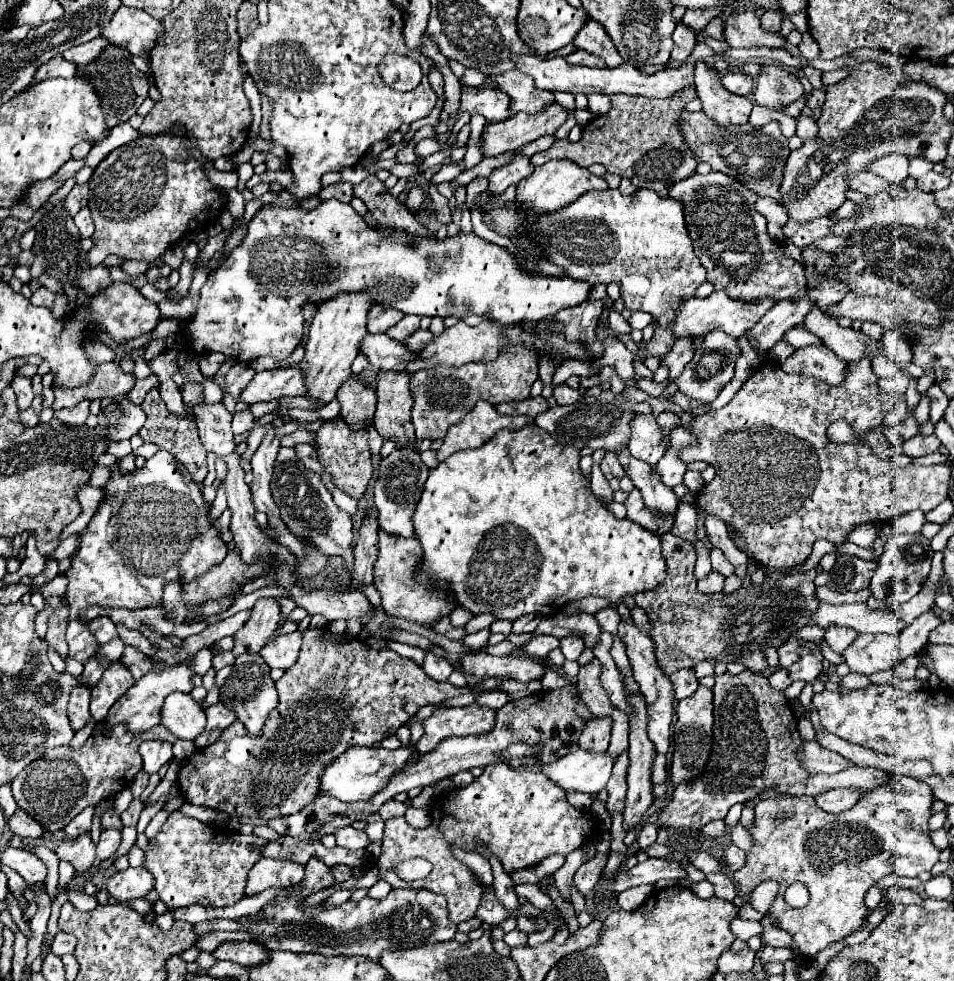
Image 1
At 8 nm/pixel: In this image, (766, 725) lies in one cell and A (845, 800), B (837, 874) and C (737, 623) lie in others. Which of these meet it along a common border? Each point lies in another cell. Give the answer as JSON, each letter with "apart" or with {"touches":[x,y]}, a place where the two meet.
{"A":{"touches":[840,787]},"B":{"touches":[797,795]},"C":{"touches":[753,671]}}

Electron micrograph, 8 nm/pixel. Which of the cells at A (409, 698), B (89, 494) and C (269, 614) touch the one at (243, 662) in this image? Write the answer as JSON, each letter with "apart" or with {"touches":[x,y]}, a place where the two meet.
{"A":{"touches":[266,718]},"B":"apart","C":{"touches":[246,653]}}

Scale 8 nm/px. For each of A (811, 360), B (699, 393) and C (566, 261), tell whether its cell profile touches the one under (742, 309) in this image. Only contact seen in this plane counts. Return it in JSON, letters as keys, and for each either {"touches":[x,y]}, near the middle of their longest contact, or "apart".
{"A":"apart","B":{"touches":[723,332]},"C":{"touches":[674,314]}}

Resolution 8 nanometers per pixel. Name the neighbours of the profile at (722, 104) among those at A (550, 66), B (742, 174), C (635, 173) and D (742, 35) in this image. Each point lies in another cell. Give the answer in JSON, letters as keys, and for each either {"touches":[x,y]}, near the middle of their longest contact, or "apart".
{"A":{"touches":[694,68]},"B":{"touches":[718,123]},"C":{"touches":[695,90]},"D":"apart"}

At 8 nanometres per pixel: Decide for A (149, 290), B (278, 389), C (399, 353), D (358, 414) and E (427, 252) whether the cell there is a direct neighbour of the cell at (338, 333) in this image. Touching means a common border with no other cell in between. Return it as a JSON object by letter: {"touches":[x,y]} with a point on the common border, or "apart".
{"A":"apart","B":{"touches":[303,377]},"C":{"touches":[362,340]},"D":{"touches":[341,385]},"E":{"touches":[349,291]}}

